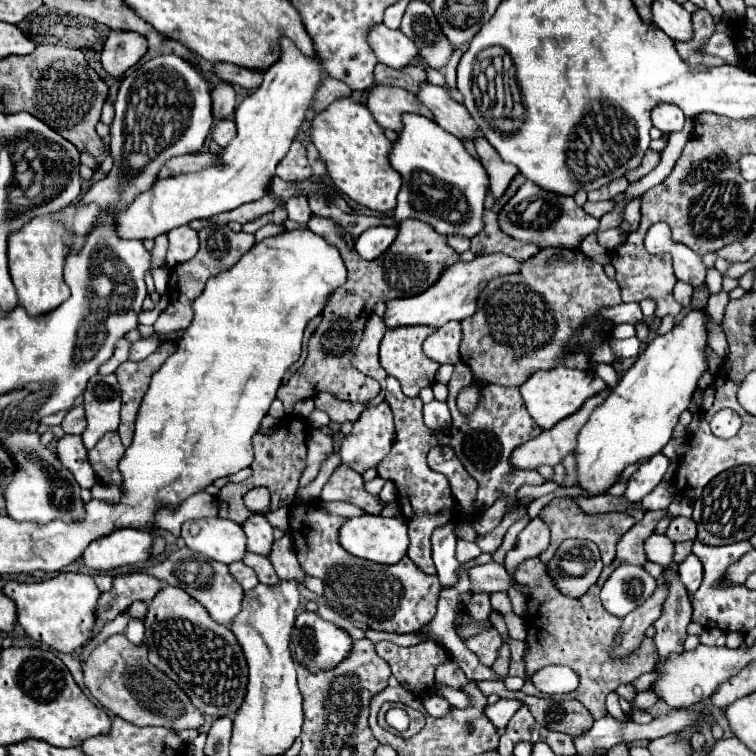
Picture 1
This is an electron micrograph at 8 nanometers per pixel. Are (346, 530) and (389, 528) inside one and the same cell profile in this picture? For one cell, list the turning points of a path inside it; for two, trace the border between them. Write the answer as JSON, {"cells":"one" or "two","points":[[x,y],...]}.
{"cells":"one","points":[[364,541],[385,534]]}

